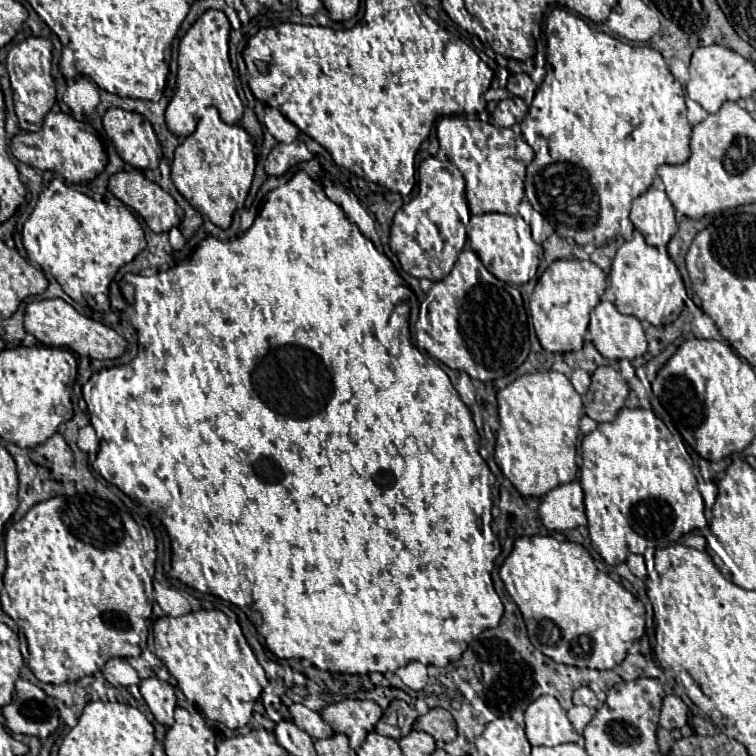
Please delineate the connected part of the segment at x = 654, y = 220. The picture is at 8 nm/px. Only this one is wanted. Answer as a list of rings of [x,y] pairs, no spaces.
[[[649,188],[645,194],[633,200],[631,222],[643,234],[645,242],[659,250],[665,250],[677,232],[675,208],[667,194],[655,188]]]

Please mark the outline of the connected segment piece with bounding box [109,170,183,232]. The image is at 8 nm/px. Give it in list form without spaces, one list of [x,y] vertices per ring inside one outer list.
[[[139,170],[117,172],[109,178],[109,190],[133,208],[153,232],[169,232],[183,220],[175,198],[159,184],[147,180]]]

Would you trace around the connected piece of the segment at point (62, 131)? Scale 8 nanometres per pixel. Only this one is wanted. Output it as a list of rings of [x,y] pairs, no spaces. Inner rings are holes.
[[[49,112],[39,132],[19,132],[17,136],[13,136],[11,152],[19,162],[29,164],[31,168],[57,172],[71,184],[91,182],[107,166],[107,154],[103,150],[103,144],[95,136],[93,126],[77,122],[73,116],[67,116],[63,112]]]

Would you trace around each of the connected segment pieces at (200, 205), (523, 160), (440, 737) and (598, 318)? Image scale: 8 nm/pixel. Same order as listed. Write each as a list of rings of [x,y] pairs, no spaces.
[[[209,106],[201,116],[197,130],[177,146],[171,164],[171,178],[177,190],[187,198],[187,202],[191,202],[191,206],[195,206],[195,210],[199,210],[199,214],[205,214],[223,230],[231,226],[233,214],[243,208],[253,174],[253,136],[237,124],[225,124],[213,106]]]
[[[455,115],[441,117],[437,124],[437,138],[439,146],[447,152],[447,158],[465,176],[467,202],[473,214],[517,214],[519,202],[527,200],[523,192],[525,168],[533,160],[533,150],[521,136],[517,136],[511,128],[497,128],[489,122]]]
[[[431,708],[427,714],[420,716],[416,720],[413,729],[427,732],[433,736],[437,743],[451,742],[451,740],[457,738],[455,720],[453,720],[453,716],[451,716],[447,710],[443,710],[443,708]]]
[[[607,300],[599,302],[591,312],[589,332],[593,346],[607,360],[633,360],[647,350],[641,322],[635,316],[621,314]]]

